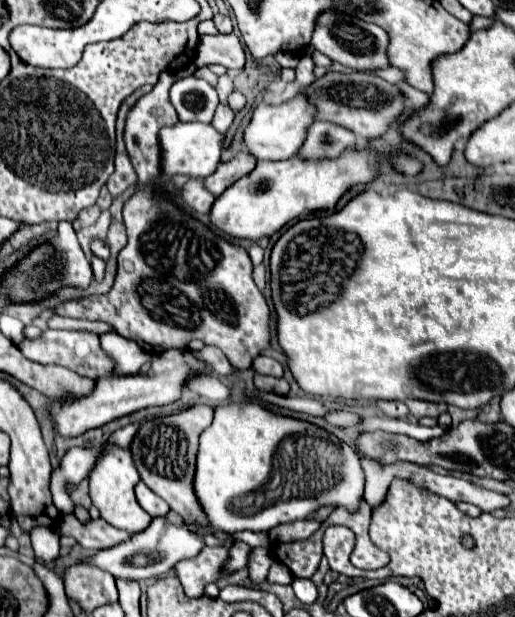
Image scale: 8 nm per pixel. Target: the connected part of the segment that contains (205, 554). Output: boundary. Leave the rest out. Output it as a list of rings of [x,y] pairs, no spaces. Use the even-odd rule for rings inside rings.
[[[214,532],[214,536],[218,540],[222,540],[220,546],[216,548],[202,548],[202,552],[190,560],[182,560],[174,566],[174,572],[178,576],[178,580],[184,586],[184,592],[190,598],[200,598],[202,590],[206,584],[210,582],[218,582],[230,576],[230,572],[226,572],[226,562],[228,562],[228,554],[230,548],[234,544],[232,534],[224,534],[224,532]]]

